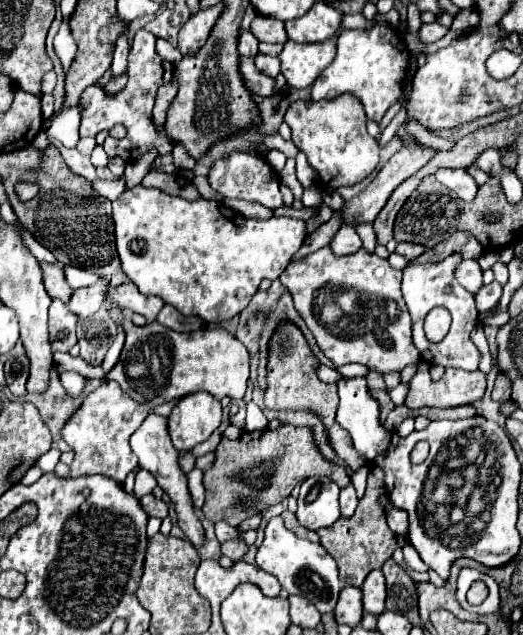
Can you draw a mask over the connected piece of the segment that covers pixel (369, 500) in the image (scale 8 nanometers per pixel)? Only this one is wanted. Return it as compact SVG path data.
M370 468L370 470L372 472L368 474L368 488L356 508L356 514L350 518L340 518L330 528L320 528L316 532L320 538L320 544L328 550L328 554L338 564L342 584L350 584L350 586L362 586L368 572L374 568L380 568L392 556L392 552L396 548L396 534L388 528L386 512L378 502L378 498L386 492L384 480L382 480L382 470L378 470L378 468Z

